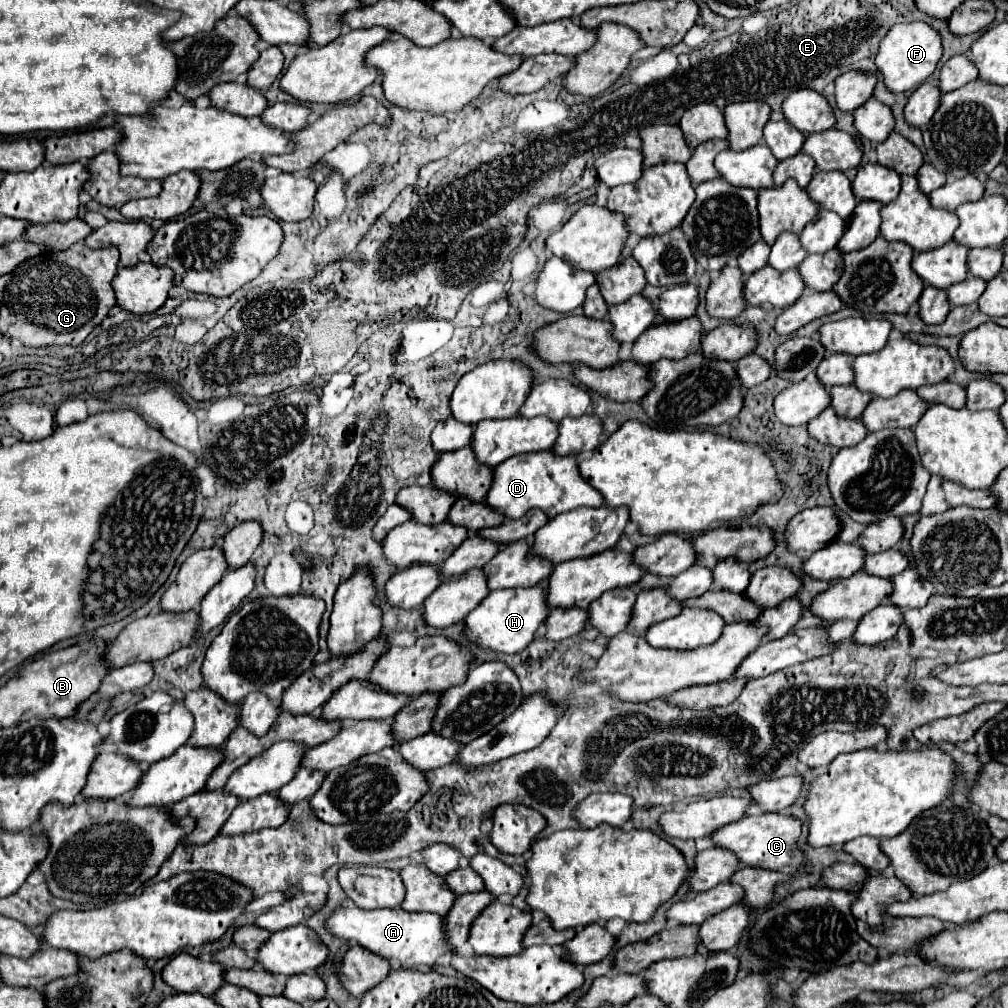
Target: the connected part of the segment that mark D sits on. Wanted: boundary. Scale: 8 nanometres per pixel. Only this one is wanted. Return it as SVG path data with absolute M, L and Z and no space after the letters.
M550 451L510 457L502 465L494 467L492 485L484 497L484 503L506 519L520 519L532 507L542 509L548 517L556 517L582 505L602 507L602 501L602 495L580 477L576 457L556 457Z

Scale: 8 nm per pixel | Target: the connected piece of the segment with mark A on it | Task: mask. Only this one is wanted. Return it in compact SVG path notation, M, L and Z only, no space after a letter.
M350 905L336 909L334 915L328 919L326 927L330 933L334 933L340 939L358 941L364 949L372 953L378 953L386 959L398 959L406 969L430 971L442 955L454 953L452 945L448 945L444 917L436 913L408 913L400 907L364 911Z

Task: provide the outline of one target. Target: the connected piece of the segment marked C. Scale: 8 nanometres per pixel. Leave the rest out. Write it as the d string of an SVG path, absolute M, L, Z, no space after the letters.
M755 804L751 806L740 821L724 825L712 833L712 841L718 847L726 847L738 855L744 865L762 867L772 871L790 871L804 865L804 851L798 849L798 837L802 835L802 821L784 813L763 813Z

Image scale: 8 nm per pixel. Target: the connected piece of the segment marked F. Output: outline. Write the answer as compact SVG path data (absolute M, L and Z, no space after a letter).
M916 21L916 23L894 25L886 33L886 37L880 41L880 49L876 53L874 63L882 75L886 89L890 89L892 93L902 93L902 91L912 91L918 85L922 85L924 79L934 73L940 57L942 57L940 35L924 21Z

